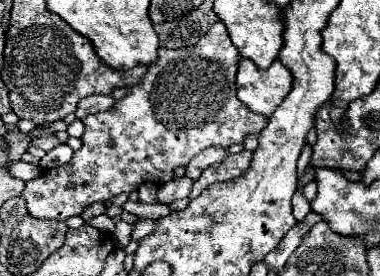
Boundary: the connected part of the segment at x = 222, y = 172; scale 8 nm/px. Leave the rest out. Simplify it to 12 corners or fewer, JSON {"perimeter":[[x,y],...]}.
{"perimeter":[[242,150],[206,168],[190,198],[214,182],[238,178],[250,166],[252,152]]}

